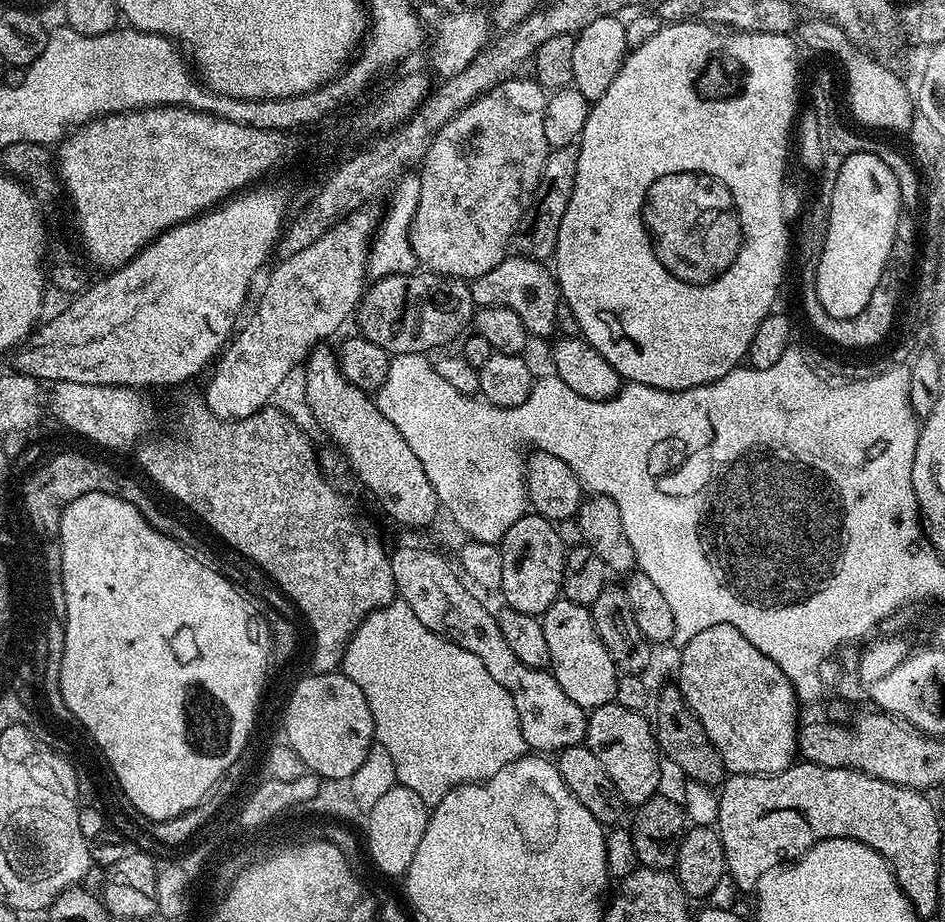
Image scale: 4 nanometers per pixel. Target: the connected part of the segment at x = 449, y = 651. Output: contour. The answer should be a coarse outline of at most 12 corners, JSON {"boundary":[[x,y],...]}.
{"boundary":[[393,599],[342,671],[429,806],[529,751],[506,686]]}

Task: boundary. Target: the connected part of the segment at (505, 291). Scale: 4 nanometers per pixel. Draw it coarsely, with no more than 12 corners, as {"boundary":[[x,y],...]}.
{"boundary":[[509,254],[471,281],[473,305],[502,306],[529,337],[557,331],[547,263]]}

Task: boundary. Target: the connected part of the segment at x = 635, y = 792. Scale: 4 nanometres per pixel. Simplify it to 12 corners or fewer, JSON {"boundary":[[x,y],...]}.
{"boundary":[[644,712],[587,713],[588,749],[625,805],[660,788],[662,753]]}

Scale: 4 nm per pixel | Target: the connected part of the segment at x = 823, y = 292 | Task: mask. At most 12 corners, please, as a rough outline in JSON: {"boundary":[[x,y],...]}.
{"boundary":[[857,150],[816,263],[834,318],[869,311],[892,257],[898,178]]}

